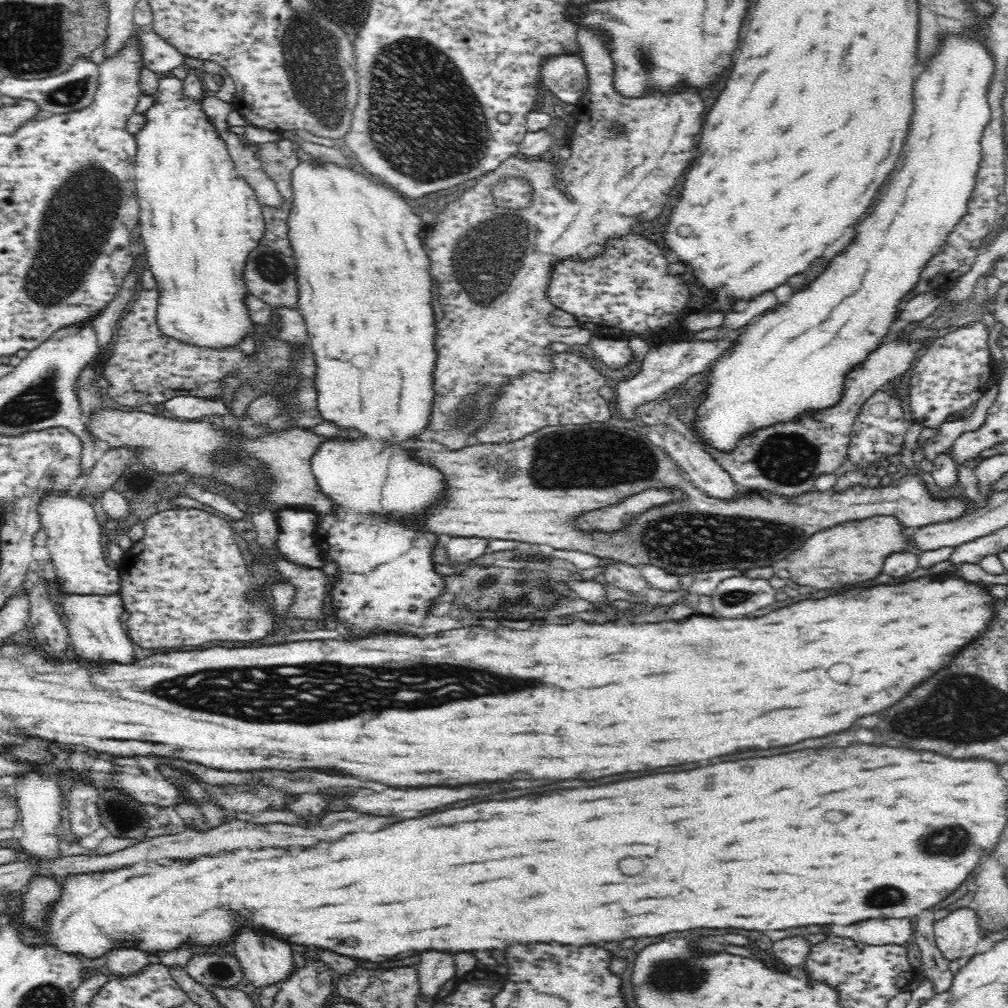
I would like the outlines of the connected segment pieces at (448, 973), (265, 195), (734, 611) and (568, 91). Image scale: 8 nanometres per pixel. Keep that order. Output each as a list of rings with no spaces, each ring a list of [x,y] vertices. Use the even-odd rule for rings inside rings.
[[[424,952],[414,965],[417,974],[417,995],[420,998],[437,996],[442,985],[456,978],[456,964],[444,952]]]
[[[219,131],[219,135],[225,140],[226,148],[235,164],[237,173],[254,191],[257,203],[264,209],[280,210],[284,205],[284,197],[280,194],[276,183],[262,169],[262,159],[258,157],[260,144],[234,132]]]
[[[730,576],[720,580],[710,596],[714,610],[726,618],[744,618],[756,608],[774,602],[774,590],[766,578]]]
[[[560,54],[543,60],[540,87],[552,91],[555,96],[573,107],[579,102],[588,84],[587,70],[581,56]]]

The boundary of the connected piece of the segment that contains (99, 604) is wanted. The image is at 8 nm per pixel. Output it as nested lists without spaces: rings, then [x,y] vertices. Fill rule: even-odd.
[[[50,571],[44,580],[45,594],[57,609],[61,623],[67,632],[68,646],[74,649],[79,657],[94,661],[120,661],[128,663],[134,660],[134,643],[122,629],[120,617],[124,612],[123,602],[116,591],[111,593],[82,595],[61,589],[60,581],[54,571]]]

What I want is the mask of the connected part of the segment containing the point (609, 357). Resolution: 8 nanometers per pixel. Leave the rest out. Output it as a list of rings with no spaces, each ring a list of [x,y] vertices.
[[[592,334],[588,339],[587,346],[592,349],[592,355],[596,356],[606,366],[609,366],[610,369],[624,368],[626,364],[632,362],[634,357],[628,342],[613,336]]]

